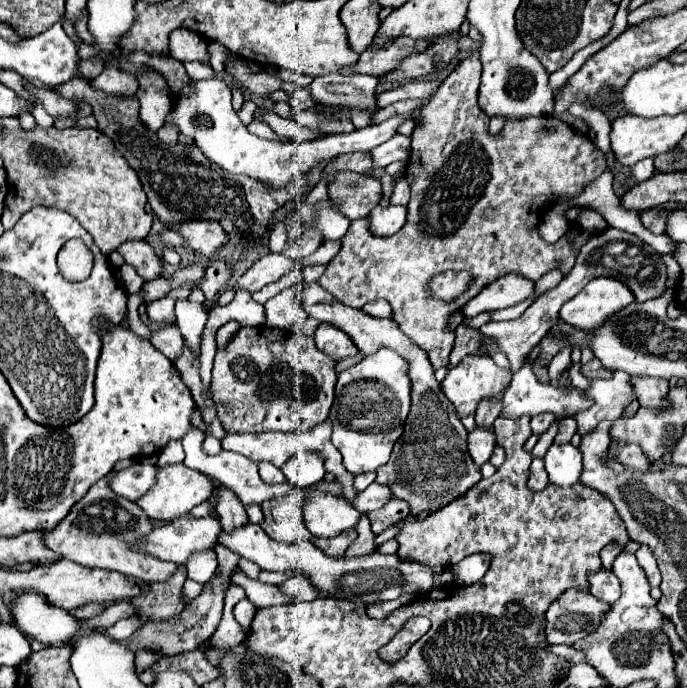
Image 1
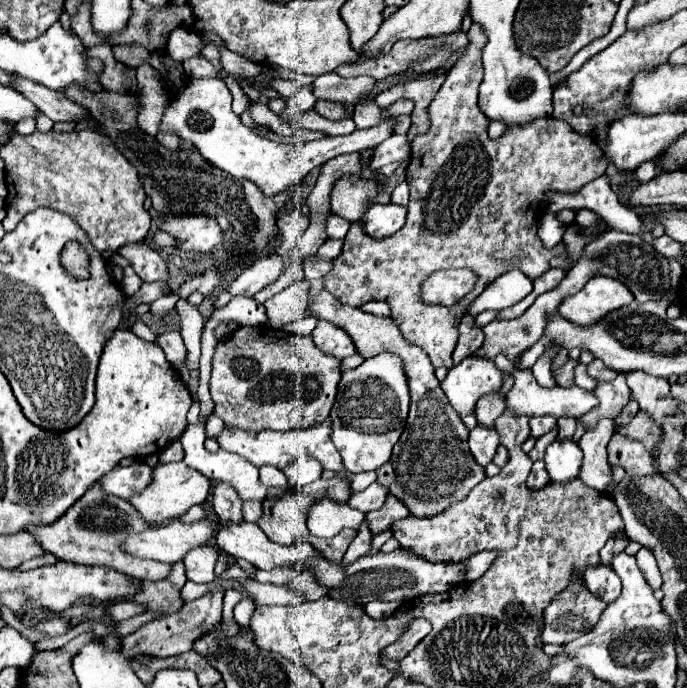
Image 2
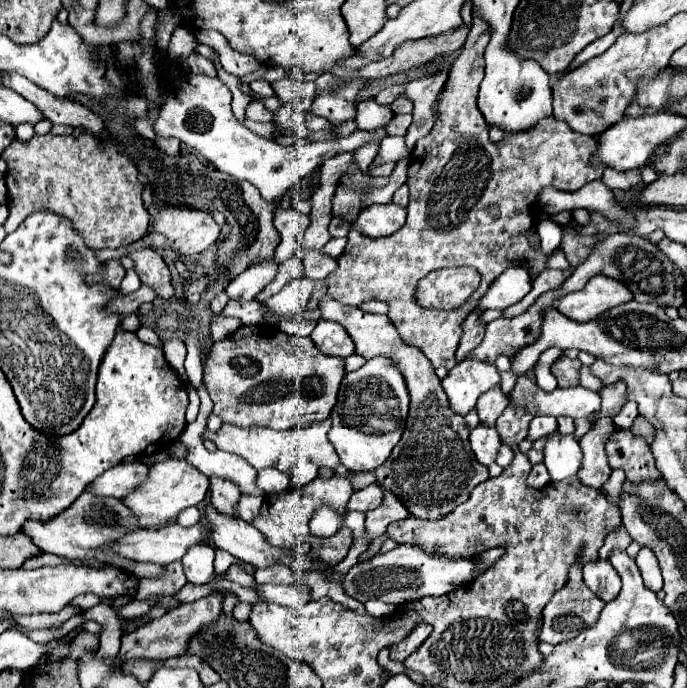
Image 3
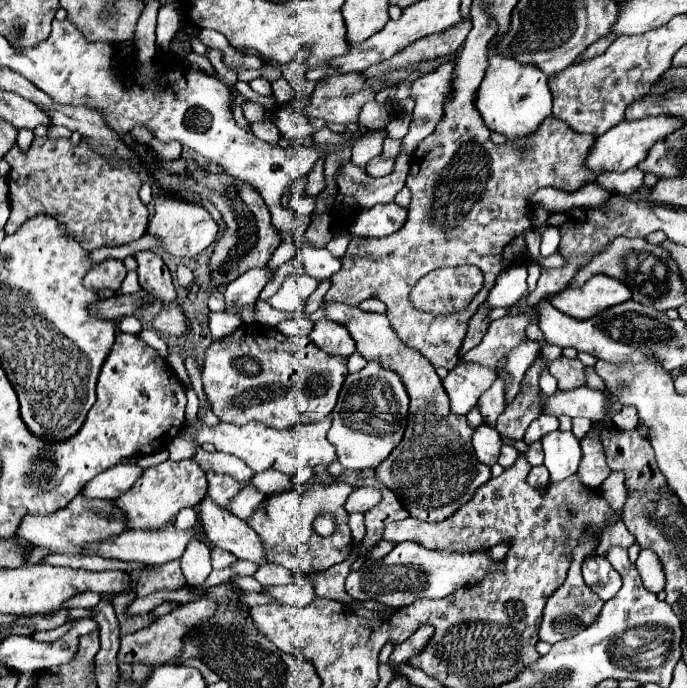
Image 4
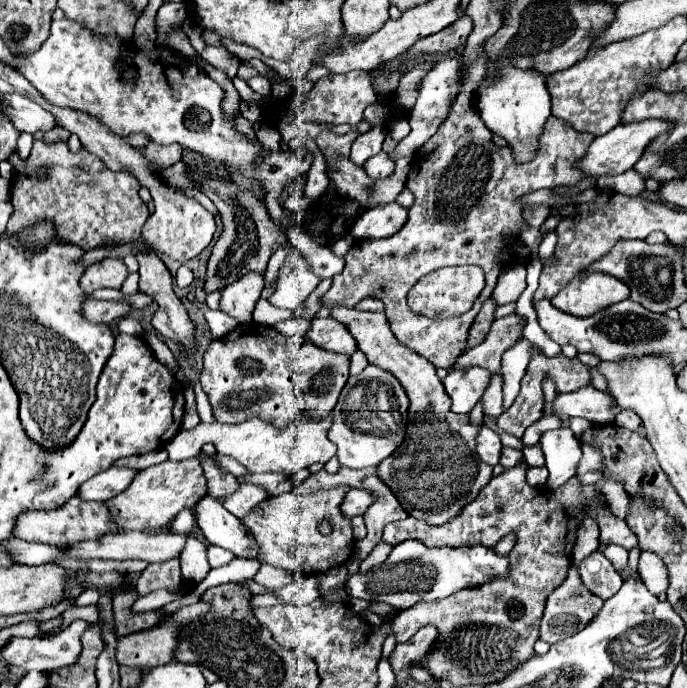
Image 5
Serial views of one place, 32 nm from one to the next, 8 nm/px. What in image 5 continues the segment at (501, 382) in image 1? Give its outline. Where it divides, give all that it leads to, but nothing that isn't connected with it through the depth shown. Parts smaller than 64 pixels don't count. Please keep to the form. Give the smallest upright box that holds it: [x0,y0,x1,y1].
[442,368,492,414]

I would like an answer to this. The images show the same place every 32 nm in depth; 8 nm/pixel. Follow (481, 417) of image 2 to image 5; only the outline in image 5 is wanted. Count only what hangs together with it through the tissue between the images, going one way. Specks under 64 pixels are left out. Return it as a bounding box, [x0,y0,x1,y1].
[482,374,502,420]

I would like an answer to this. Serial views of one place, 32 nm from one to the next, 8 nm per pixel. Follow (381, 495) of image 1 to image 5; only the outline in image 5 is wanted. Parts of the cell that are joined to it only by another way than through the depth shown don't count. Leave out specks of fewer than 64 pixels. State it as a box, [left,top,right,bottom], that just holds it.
[342,488,376,518]

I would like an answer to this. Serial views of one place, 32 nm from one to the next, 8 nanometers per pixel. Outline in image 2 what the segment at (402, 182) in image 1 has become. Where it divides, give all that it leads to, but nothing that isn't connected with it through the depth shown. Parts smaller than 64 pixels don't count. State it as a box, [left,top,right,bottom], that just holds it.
[392,182,408,204]

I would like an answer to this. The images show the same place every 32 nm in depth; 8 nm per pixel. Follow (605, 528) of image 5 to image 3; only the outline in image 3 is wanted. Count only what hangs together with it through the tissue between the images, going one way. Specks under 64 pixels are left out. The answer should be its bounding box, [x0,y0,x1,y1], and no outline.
[598,526,632,560]

